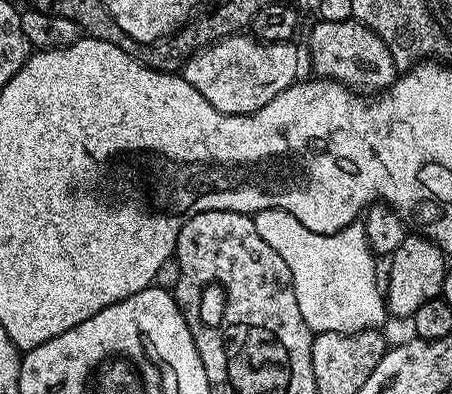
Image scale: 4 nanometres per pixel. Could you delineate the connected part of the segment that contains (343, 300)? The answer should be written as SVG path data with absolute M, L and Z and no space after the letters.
M270 207L267 211L254 212L253 218L257 225L257 233L261 233L264 241L273 245L273 249L277 249L281 261L289 265L289 273L293 277L293 289L297 293L297 305L310 331L313 333L336 331L352 335L354 331L369 331L384 326L382 323L389 319L389 312L384 292L381 290L381 275L375 272L377 259L369 245L362 222L350 223L348 227L332 235L322 235L305 229L305 225L297 221L297 217L279 211L275 207Z

